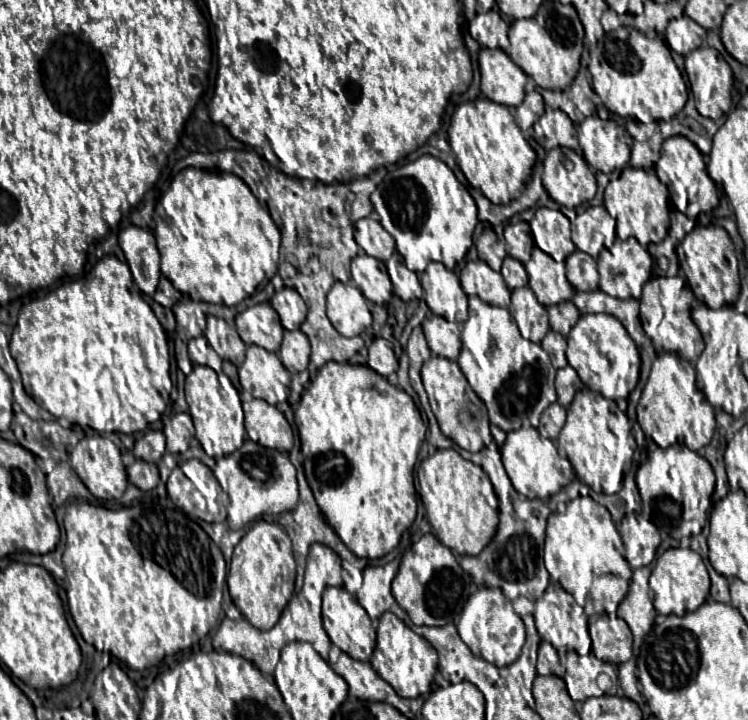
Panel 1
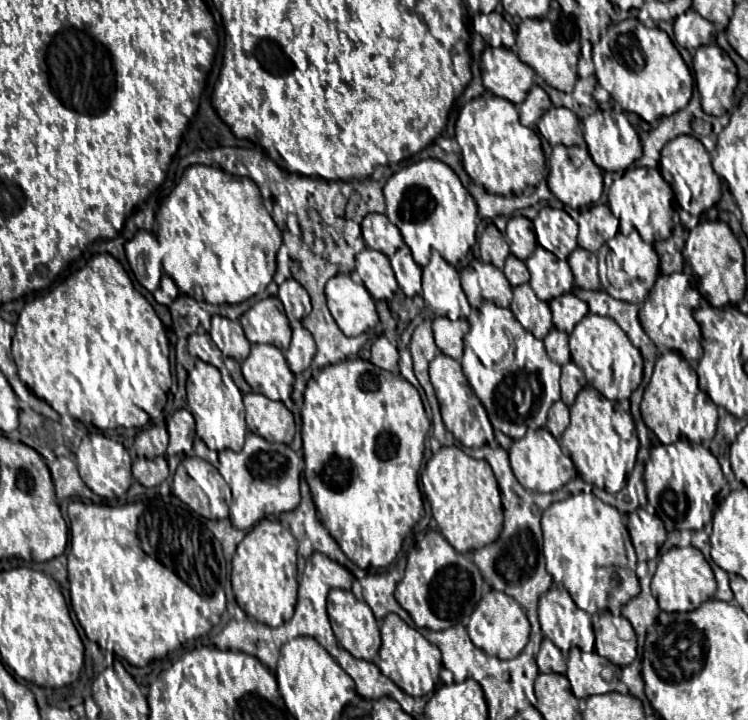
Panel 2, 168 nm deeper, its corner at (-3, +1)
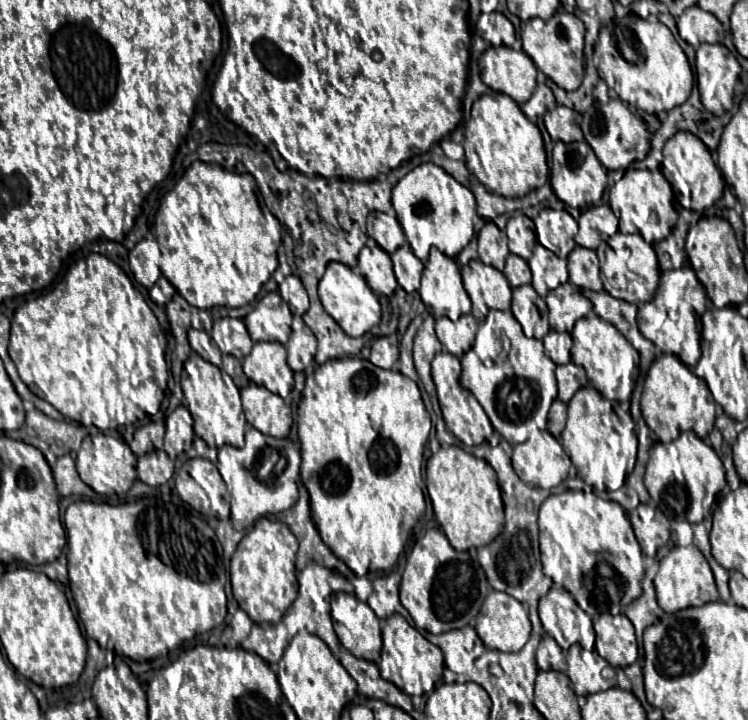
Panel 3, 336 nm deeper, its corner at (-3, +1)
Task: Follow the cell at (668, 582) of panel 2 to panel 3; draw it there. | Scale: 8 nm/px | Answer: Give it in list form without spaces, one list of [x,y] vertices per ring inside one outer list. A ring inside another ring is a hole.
[[[694,545],[674,547],[674,549],[670,549],[670,553],[666,557],[660,559],[660,569],[654,577],[654,587],[656,587],[658,605],[666,613],[674,613],[674,611],[680,611],[686,607],[698,607],[698,605],[720,599],[712,569],[710,569],[708,561],[704,559],[704,555],[700,553],[700,549],[696,549]]]

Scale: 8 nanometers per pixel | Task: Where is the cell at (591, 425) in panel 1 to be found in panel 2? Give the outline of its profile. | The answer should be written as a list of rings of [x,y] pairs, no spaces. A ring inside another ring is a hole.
[[[584,387],[570,407],[570,425],[562,433],[562,445],[570,451],[570,459],[580,477],[608,493],[617,493],[626,485],[628,471],[635,466],[640,446],[630,412],[618,409],[616,403],[602,397],[594,387]]]

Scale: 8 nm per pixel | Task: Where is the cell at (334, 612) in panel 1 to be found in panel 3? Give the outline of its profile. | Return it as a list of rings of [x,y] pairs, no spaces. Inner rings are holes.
[[[336,593],[332,597],[332,621],[341,645],[360,659],[378,663],[382,649],[380,621],[366,603],[350,593]]]

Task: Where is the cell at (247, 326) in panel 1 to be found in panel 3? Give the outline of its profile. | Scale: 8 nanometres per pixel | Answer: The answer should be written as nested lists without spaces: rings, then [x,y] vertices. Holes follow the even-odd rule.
[[[268,293],[258,301],[254,311],[244,319],[246,329],[254,341],[288,343],[292,313],[278,293]]]

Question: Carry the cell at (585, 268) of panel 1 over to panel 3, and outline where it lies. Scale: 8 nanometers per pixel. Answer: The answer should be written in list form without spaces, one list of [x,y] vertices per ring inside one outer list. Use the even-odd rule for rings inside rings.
[[[578,245],[574,249],[574,253],[570,253],[570,257],[567,259],[567,267],[570,283],[574,283],[580,289],[602,291],[600,265],[598,265],[596,251]]]

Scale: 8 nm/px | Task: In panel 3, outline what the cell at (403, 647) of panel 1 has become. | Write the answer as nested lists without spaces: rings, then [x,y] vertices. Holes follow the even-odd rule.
[[[394,613],[394,615],[390,615],[390,619],[386,619],[382,625],[382,641],[384,641],[384,647],[381,650],[381,659],[378,665],[380,675],[386,679],[386,681],[390,681],[390,683],[394,683],[398,689],[402,689],[406,695],[410,696],[422,696],[425,693],[431,692],[436,683],[442,677],[442,671],[444,671],[444,655],[442,655],[442,651],[436,647],[436,645],[432,645],[430,641],[426,641],[402,615],[398,615],[398,613]]]

